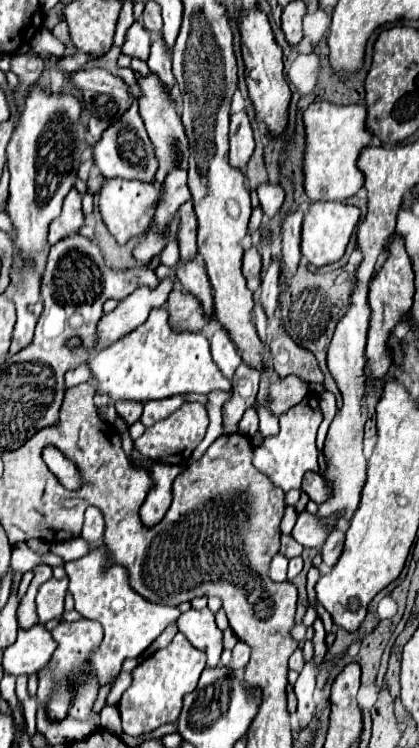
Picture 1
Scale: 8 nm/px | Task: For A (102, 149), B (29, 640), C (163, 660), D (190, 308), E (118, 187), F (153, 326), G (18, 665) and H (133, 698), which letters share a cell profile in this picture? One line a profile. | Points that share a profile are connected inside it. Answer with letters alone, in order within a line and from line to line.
A
B G
C H
D
E
F

